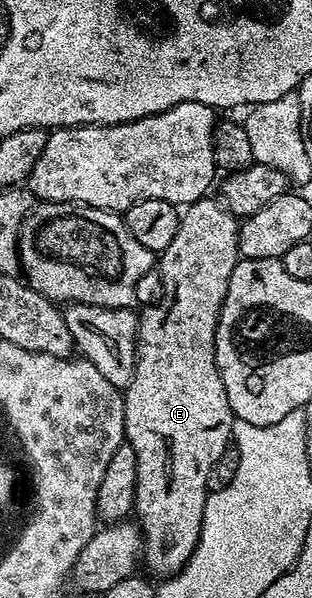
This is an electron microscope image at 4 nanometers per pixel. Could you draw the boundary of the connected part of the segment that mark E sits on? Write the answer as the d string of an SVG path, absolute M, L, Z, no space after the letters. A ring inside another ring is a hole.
M206 195L190 205L184 206L181 213L179 231L175 231L175 239L167 248L159 254L159 269L161 265L161 281L165 284L165 305L153 305L150 309L140 310L137 322L137 362L133 368L131 383L124 389L125 395L125 439L127 444L135 451L135 463L137 464L137 486L135 487L135 499L133 500L133 513L136 524L141 530L143 538L143 565L146 565L153 573L158 573L158 578L164 579L173 576L191 559L195 547L199 543L199 535L203 527L203 511L205 499L209 496L207 487L207 475L211 471L211 463L223 455L225 449L230 448L233 436L234 416L231 411L231 403L227 403L227 387L223 387L223 379L219 375L219 367L215 363L215 335L221 308L227 295L227 287L231 283L231 271L235 271L239 260L239 228L238 218L234 217L230 209L226 209L220 200Z

